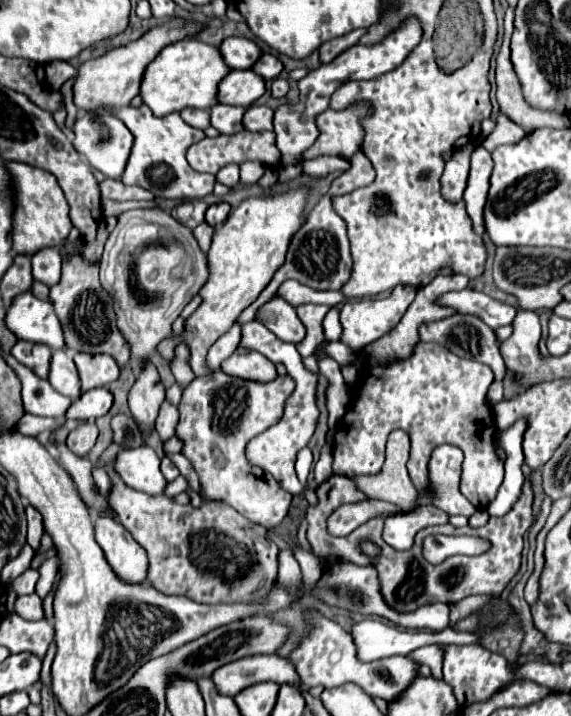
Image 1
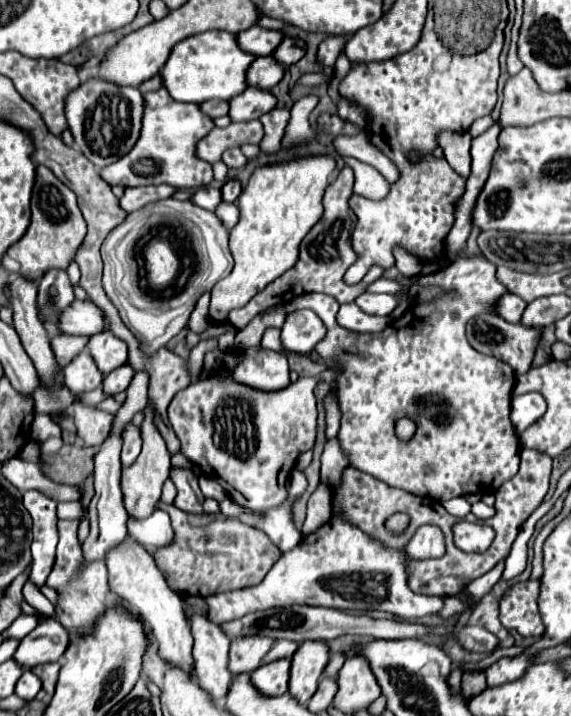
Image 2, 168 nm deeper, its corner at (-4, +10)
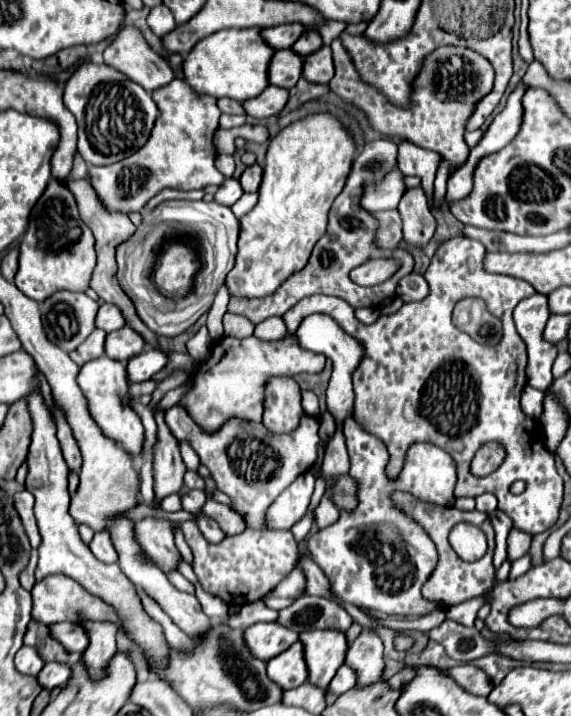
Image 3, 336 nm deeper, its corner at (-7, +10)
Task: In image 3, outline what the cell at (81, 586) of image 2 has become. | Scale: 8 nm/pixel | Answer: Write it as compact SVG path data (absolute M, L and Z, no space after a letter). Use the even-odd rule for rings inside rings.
M85 622L85 628L89 628L89 648L83 654L83 664L87 668L87 674L93 680L101 680L105 676L105 668L109 660L115 656L115 628L113 624L97 624L97 622Z

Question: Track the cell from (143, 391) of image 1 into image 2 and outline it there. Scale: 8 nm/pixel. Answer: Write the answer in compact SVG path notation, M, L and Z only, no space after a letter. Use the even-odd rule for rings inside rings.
M146 404L144 412L144 422L140 426L142 432L142 452L138 456L138 460L130 466L130 468L122 468L122 494L124 494L124 506L128 510L128 514L132 514L134 518L146 518L154 512L156 502L160 498L160 490L164 480L168 478L168 470L170 470L170 452L166 448L166 442L162 438L162 434L158 432L156 424L154 424L154 408L150 404Z

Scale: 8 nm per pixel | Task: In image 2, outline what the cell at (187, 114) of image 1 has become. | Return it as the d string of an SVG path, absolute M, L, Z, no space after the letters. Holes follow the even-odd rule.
M206 100L206 102L200 104L200 110L210 118L226 116L228 114L228 102L224 102L224 100Z

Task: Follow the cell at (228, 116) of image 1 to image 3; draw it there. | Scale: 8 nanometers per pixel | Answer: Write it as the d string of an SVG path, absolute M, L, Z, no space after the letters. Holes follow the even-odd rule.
M267 86L259 96L245 100L243 106L247 110L247 116L261 120L261 118L277 116L285 108L287 100L289 100L289 90L279 86Z

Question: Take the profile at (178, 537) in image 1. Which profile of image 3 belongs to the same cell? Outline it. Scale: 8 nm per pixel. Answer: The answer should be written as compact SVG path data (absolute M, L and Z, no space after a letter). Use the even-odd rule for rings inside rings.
M187 522L183 536L193 552L193 572L197 574L199 582L209 594L219 596L229 606L243 606L263 600L295 568L299 556L297 542L289 530L245 530L239 536L227 536L221 544L209 544L203 540L197 524Z

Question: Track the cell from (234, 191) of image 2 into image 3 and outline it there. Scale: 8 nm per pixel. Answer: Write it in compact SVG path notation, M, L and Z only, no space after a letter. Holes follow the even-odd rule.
M259 164L247 166L245 172L241 174L241 186L245 188L245 192L257 192L259 184L261 184L261 176L263 176L263 168Z

